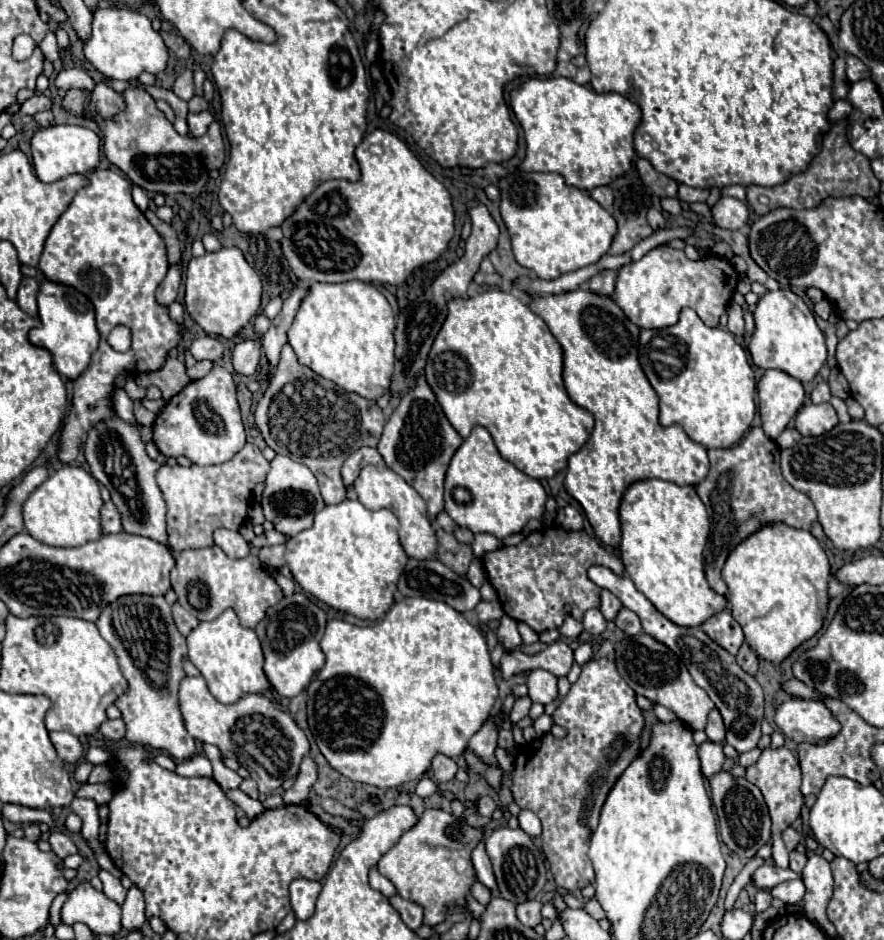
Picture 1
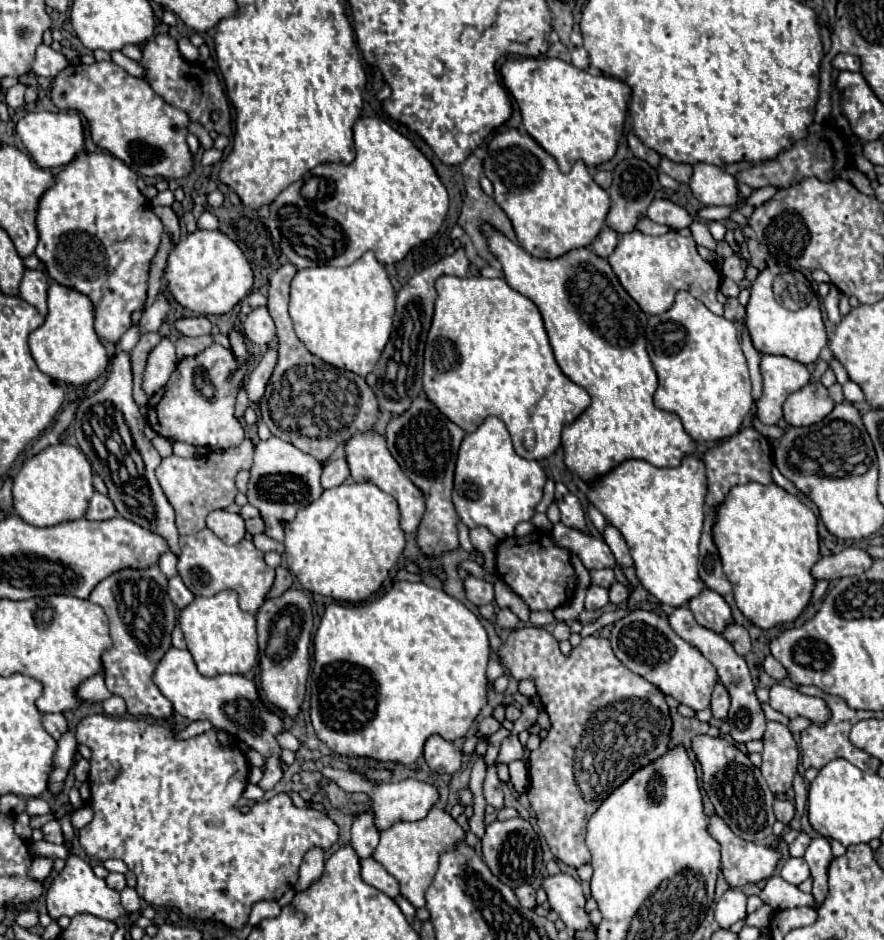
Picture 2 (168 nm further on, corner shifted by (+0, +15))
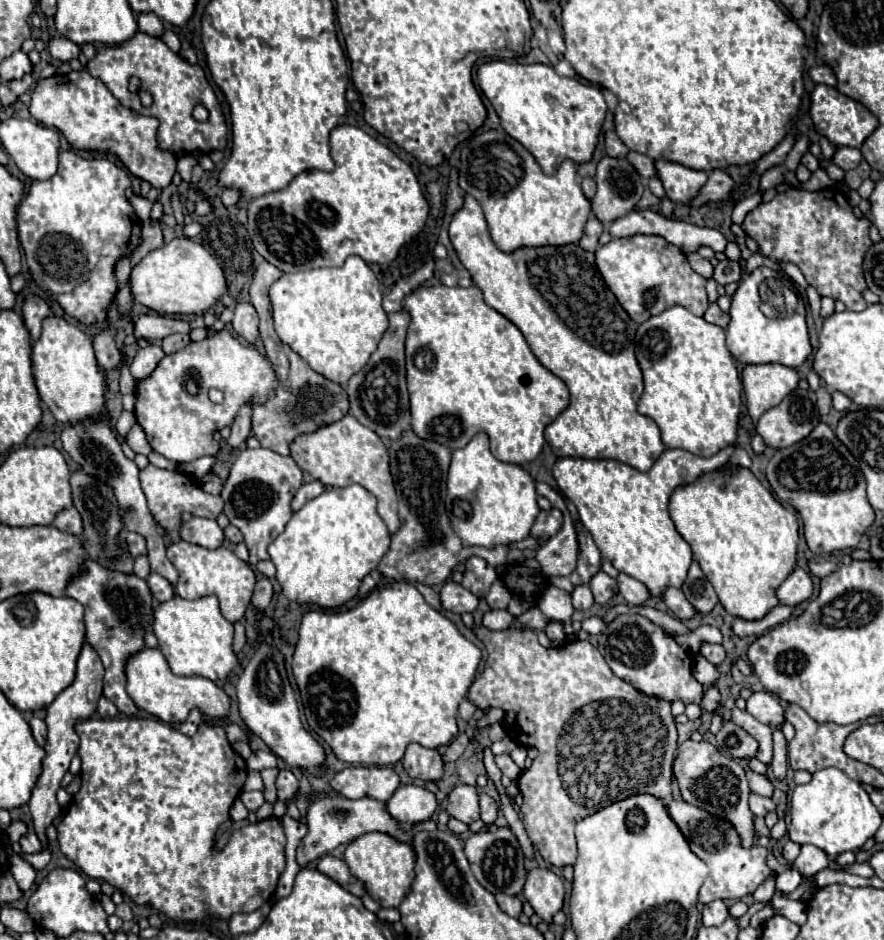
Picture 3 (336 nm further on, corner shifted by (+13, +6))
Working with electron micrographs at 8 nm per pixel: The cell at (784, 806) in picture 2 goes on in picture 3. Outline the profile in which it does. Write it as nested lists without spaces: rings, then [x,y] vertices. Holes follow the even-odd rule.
[[[751,793],[751,795],[749,795],[749,809],[751,809],[755,815],[765,817],[771,809],[775,809],[775,803],[773,803],[771,799],[767,799],[767,797],[761,797],[761,795],[757,795],[757,793]]]

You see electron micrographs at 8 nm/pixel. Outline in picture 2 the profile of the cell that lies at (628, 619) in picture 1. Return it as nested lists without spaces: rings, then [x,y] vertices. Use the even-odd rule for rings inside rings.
[[[612,584],[612,588],[610,588],[610,602],[612,604],[626,604],[628,602],[628,590],[626,590],[626,586],[622,586],[622,584]]]

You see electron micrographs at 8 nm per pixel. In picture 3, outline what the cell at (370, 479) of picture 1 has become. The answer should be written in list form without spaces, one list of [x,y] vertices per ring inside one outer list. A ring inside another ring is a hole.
[[[351,413],[343,419],[325,425],[313,433],[301,433],[291,443],[291,459],[299,465],[301,471],[307,471],[313,479],[321,481],[325,487],[347,487],[351,481],[365,487],[379,501],[379,515],[385,521],[387,529],[395,533],[401,527],[397,515],[397,495],[389,471],[389,453],[377,433],[361,425]]]

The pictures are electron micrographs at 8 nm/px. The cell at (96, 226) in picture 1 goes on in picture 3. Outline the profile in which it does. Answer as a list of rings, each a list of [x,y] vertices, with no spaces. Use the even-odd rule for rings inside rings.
[[[61,151],[57,173],[47,181],[33,181],[27,197],[19,205],[17,231],[33,281],[47,291],[69,317],[75,317],[85,325],[105,321],[107,307],[117,291],[115,263],[129,255],[141,239],[141,221],[125,197],[129,185],[131,179],[127,169],[115,161],[109,161],[107,157],[81,157],[75,151]]]

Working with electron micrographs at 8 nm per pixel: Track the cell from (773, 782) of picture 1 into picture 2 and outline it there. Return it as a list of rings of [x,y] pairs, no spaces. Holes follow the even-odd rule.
[[[768,722],[762,742],[764,752],[760,772],[772,794],[782,796],[792,788],[792,780],[798,772],[798,746],[790,730],[780,722]]]

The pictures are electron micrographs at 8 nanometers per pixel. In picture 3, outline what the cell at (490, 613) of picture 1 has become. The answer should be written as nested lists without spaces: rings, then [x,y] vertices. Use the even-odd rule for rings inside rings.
[[[447,581],[439,595],[441,595],[443,609],[447,609],[451,613],[465,613],[465,611],[471,613],[471,611],[475,611],[475,607],[479,603],[479,599],[471,591],[467,591],[465,587],[461,587],[453,581]]]

